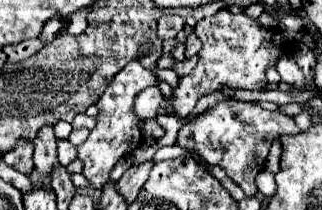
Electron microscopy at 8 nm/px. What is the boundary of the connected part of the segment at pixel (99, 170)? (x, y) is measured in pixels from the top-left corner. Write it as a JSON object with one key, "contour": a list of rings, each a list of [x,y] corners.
{"contour":[[[137,59],[137,61],[129,63],[125,69],[121,69],[115,75],[113,83],[109,83],[105,93],[99,97],[99,101],[97,101],[97,109],[99,109],[97,125],[91,129],[87,141],[81,147],[77,147],[79,159],[85,163],[83,175],[93,183],[95,189],[101,189],[105,185],[111,169],[115,167],[115,163],[121,157],[131,155],[143,143],[143,133],[139,127],[141,121],[133,113],[133,101],[135,101],[137,93],[141,93],[145,87],[151,87],[151,85],[157,85],[157,75],[153,71],[147,71]]]}

